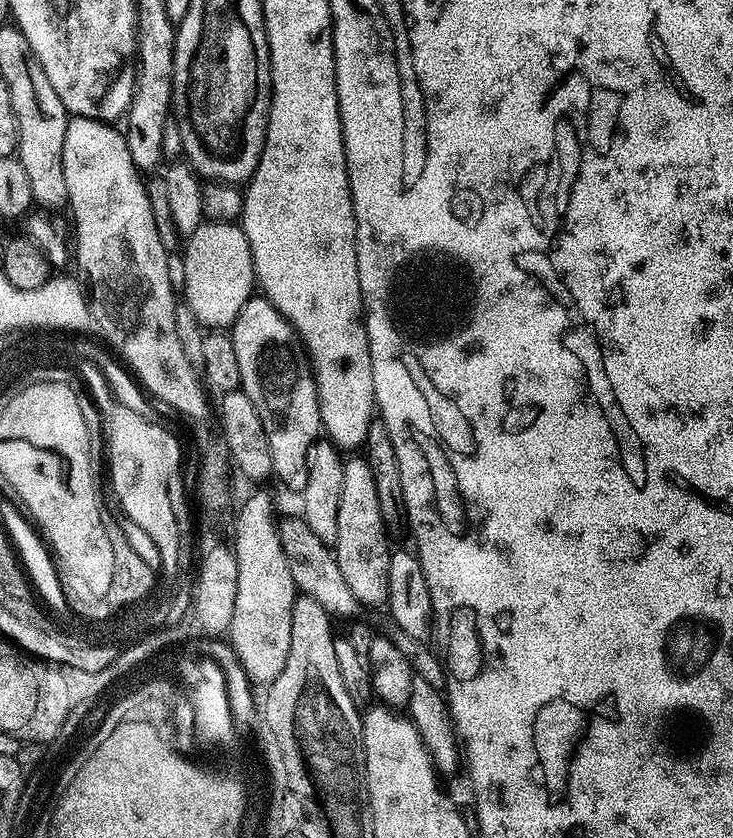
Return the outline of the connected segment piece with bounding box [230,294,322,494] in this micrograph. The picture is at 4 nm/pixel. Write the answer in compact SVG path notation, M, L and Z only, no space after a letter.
M253 294L242 306L238 318L230 326L230 335L234 342L234 354L238 357L238 374L240 375L240 388L254 402L254 410L258 410L258 418L262 418L262 430L266 430L266 442L270 442L270 458L272 459L272 476L280 479L290 491L302 494L306 490L306 450L318 439L322 432L320 422L320 399L316 389L316 373L312 371L312 361L308 358L308 352L304 348L304 343L300 340L296 328L284 317L275 306L263 294Z

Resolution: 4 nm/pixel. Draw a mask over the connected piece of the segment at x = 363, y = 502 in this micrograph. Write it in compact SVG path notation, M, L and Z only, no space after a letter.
M352 455L345 459L342 470L342 498L338 501L338 534L334 555L346 585L358 594L359 603L383 605L388 594L388 571L392 557L388 548L389 529L382 522L374 474L363 455Z

